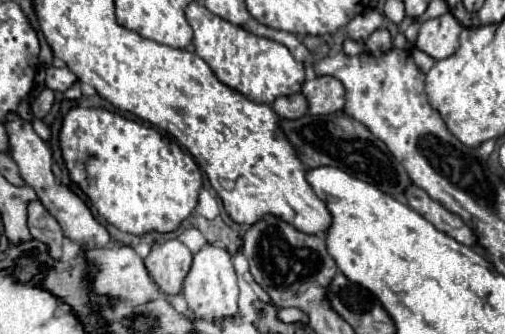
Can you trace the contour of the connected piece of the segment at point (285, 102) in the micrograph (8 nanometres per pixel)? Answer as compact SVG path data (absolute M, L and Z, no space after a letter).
M294 93L290 97L278 97L272 103L272 109L282 117L282 119L298 119L308 113L308 101L304 99L302 93Z

